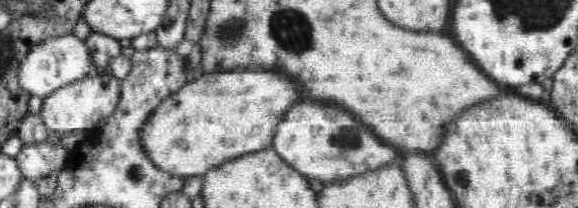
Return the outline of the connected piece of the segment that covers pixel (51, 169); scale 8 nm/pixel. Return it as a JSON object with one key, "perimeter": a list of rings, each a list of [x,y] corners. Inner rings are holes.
{"perimeter":[[[46,141],[27,144],[17,154],[22,168],[22,176],[31,182],[39,182],[51,174],[61,172],[70,159],[69,151],[64,144],[51,144]]]}

